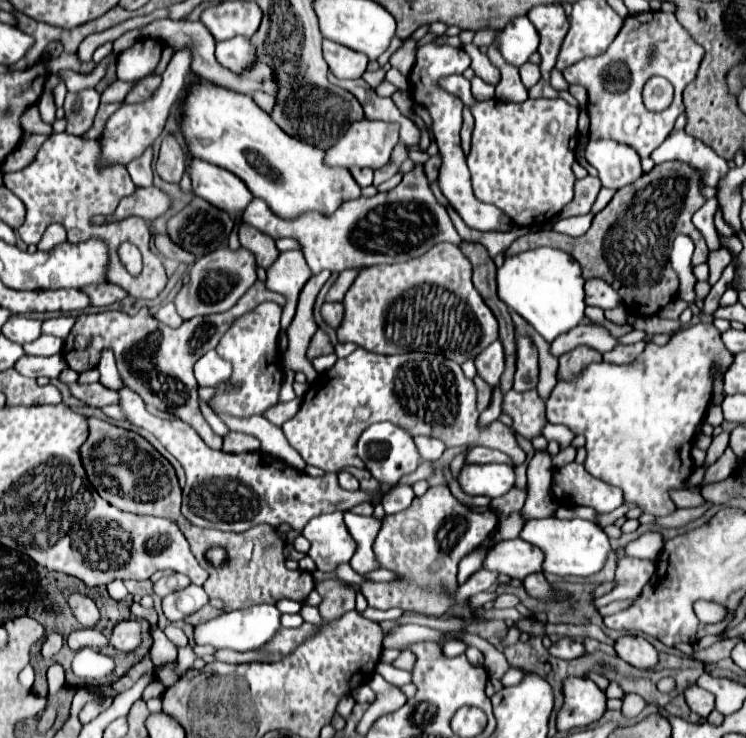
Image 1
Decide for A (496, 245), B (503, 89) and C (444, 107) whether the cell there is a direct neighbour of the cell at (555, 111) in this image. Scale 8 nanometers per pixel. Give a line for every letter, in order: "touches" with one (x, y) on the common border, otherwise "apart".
A: touches (522, 226)
B: touches (511, 101)
C: touches (481, 200)

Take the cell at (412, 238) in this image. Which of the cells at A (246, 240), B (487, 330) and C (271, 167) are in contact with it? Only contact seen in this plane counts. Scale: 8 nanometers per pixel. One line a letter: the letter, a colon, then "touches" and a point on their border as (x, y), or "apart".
A: touches (258, 230)
B: touches (415, 256)
C: touches (305, 212)

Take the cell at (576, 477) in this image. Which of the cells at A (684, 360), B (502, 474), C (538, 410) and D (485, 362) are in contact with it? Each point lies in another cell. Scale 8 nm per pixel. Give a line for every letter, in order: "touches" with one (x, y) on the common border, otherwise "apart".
A: touches (605, 482)
B: apart
C: apart
D: apart

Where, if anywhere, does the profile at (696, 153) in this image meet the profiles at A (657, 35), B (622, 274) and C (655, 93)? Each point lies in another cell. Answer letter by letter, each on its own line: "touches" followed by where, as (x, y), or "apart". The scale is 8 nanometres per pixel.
A: touches (660, 143)
B: touches (681, 161)
C: apart

